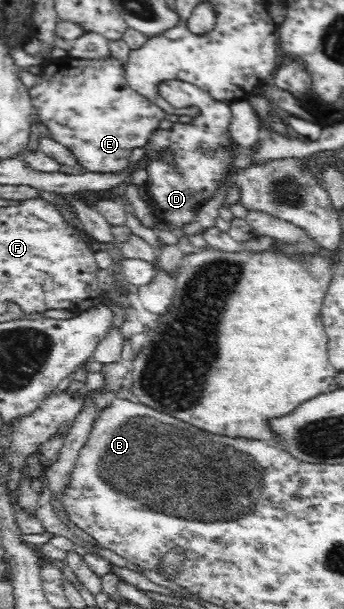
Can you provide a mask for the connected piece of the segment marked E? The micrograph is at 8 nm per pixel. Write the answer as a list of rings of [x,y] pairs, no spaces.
[[[57,60],[51,68],[43,70],[43,80],[31,90],[30,99],[37,108],[39,120],[49,126],[51,138],[71,150],[79,165],[88,172],[96,174],[121,175],[127,169],[131,150],[135,146],[147,145],[152,134],[159,130],[159,120],[167,119],[168,114],[149,98],[135,93],[127,84],[124,65],[117,60],[91,62],[91,60]]]

